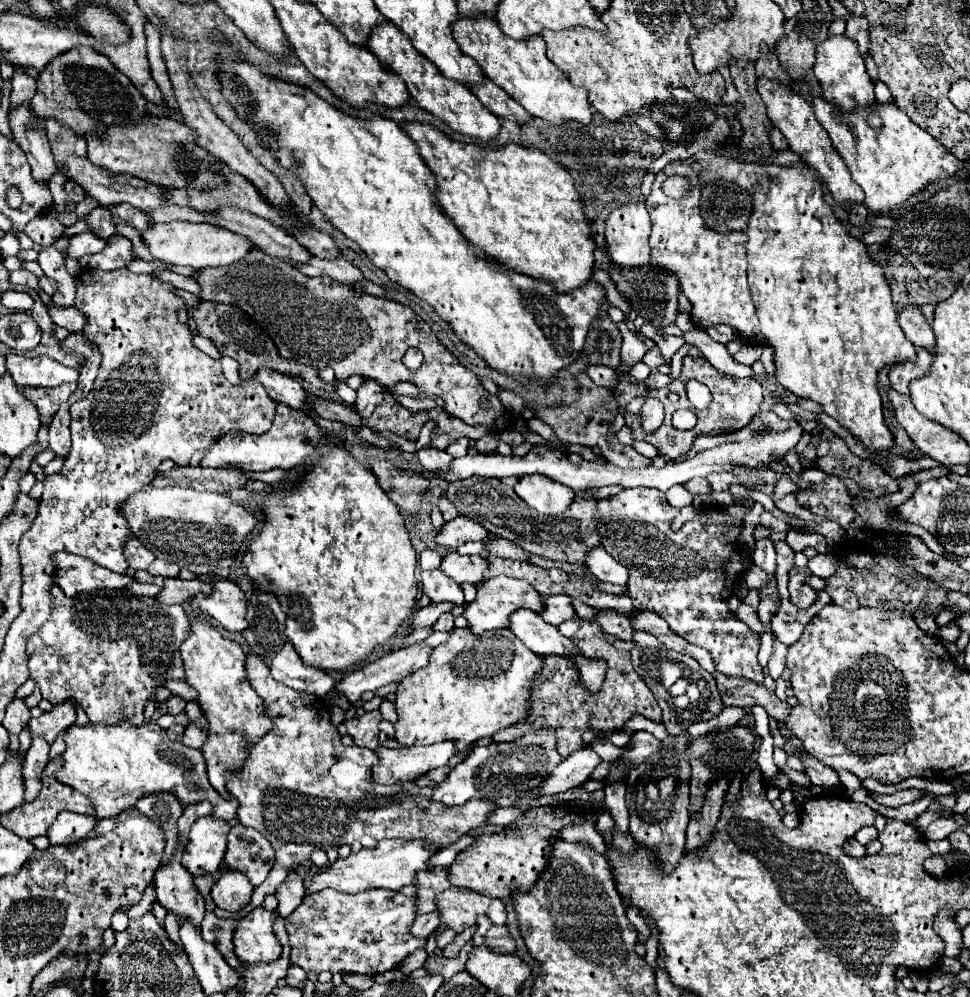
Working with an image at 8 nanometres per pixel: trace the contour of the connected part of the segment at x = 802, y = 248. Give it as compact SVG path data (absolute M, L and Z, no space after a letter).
M798 162L792 168L782 168L776 180L760 178L752 190L754 210L746 228L750 294L756 304L764 342L774 348L778 384L798 398L818 402L866 450L884 452L894 446L894 436L884 424L878 372L906 360L916 360L916 348L898 326L898 314L882 266L872 262L866 246L852 238L836 220L832 208L822 198L818 178L816 170Z

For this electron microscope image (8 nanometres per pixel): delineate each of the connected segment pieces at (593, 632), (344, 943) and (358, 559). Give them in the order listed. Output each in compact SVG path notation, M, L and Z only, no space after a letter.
M572 618L564 624L560 624L560 632L576 644L576 648L582 656L604 660L608 664L606 678L604 678L600 692L588 692L580 684L580 672L576 672L574 660L560 658L560 660L556 660L558 664L552 664L554 670L548 670L548 662L554 662L554 660L548 660L548 656L546 656L546 658L542 658L544 668L540 670L540 676L536 676L536 684L532 684L532 712L528 712L526 720L516 722L506 730L496 732L496 736L492 736L488 740L488 744L514 742L528 732L552 728L556 732L556 750L562 758L566 758L568 754L572 754L584 746L582 734L586 730L594 730L598 734L614 734L614 732L624 730L624 724L634 714L640 714L654 722L662 722L662 710L656 704L656 698L652 696L646 682L634 672L632 662L630 662L630 652L620 652L612 644L608 644L604 640L602 628L596 622Z
M330 888L316 892L306 896L302 904L286 916L286 930L292 946L290 960L314 974L338 972L376 976L394 970L408 954L426 946L424 938L414 938L410 934L414 916L414 898L400 892L382 888L358 894L344 894Z
M344 448L324 454L286 494L268 494L258 508L264 512L260 532L250 540L244 566L252 582L274 594L286 614L286 636L304 664L322 670L344 670L362 662L378 644L394 636L416 604L416 552L398 508L378 486L376 476Z

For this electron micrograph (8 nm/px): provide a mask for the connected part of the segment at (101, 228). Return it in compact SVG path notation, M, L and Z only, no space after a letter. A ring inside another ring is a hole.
M100 206L94 208L92 212L88 212L84 222L90 226L90 232L96 234L102 240L108 240L114 234L114 230L116 230L116 226L114 226L114 222L110 218L110 212L100 208Z

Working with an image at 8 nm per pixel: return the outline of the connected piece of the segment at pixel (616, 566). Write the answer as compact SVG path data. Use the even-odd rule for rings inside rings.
M602 546L588 550L584 562L586 562L588 570L590 570L598 580L626 586L628 570L626 570L620 562L616 562L608 552L604 552Z

